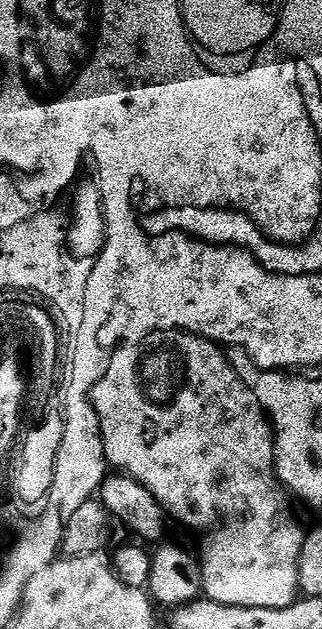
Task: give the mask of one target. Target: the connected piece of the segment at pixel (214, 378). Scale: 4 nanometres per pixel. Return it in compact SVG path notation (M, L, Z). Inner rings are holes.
M156 336L156 340L148 340L148 344L140 344L140 348L128 348L128 352L120 352L120 356L116 356L116 364L110 364L106 370L106 378L102 378L102 382L98 382L92 388L91 396L104 396L104 404L100 404L100 408L104 408L104 416L132 416L132 420L136 420L136 424L112 424L112 420L104 420L100 425L101 432L108 432L108 450L105 451L107 463L113 469L123 470L127 475L133 476L142 486L152 491L175 523L177 520L196 532L204 532L204 541L200 544L200 552L198 551L200 573L204 583L203 595L226 606L285 608L296 603L301 595L298 566L306 532L305 529L301 529L301 521L288 501L289 493L276 477L276 437L268 414L257 397L250 392L244 396L208 396L214 394L216 388L220 388L222 384L230 386L235 372L225 349L219 344L200 344L200 340L192 340L192 336ZM156 468L176 468L176 472L164 472L164 476L168 476L168 488L156 488L156 476L160 476Z

